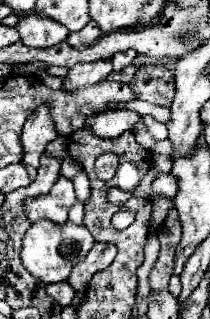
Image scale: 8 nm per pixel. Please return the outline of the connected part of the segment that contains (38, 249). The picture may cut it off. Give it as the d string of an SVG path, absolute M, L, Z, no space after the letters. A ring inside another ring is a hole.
M40 220L40 222L34 222L30 226L30 230L26 232L22 250L20 250L20 258L26 266L26 270L32 276L44 280L46 284L62 282L70 276L74 264L78 264L80 260L86 258L92 244L94 244L94 238L86 226L76 226L72 222L66 222L64 226L60 226L60 224L54 224L48 220Z

